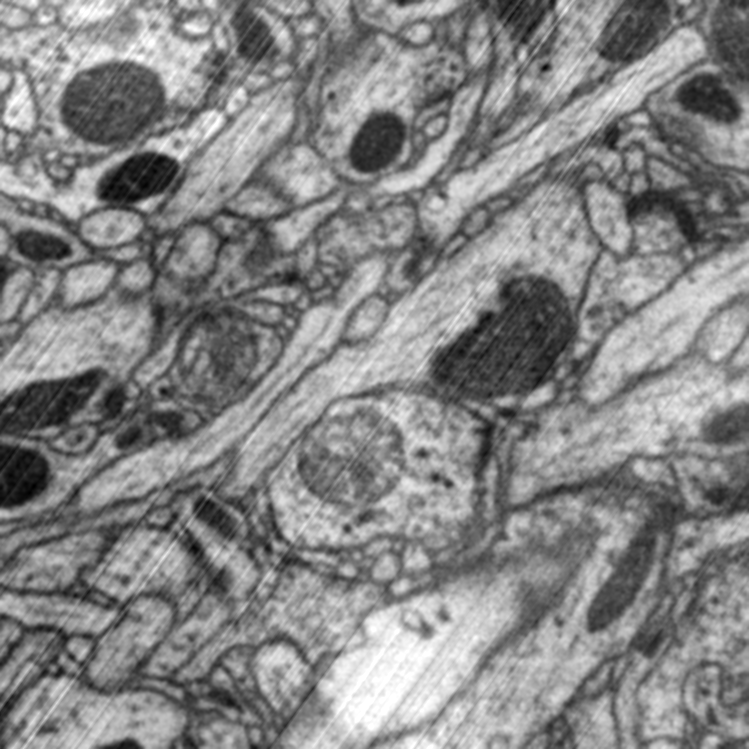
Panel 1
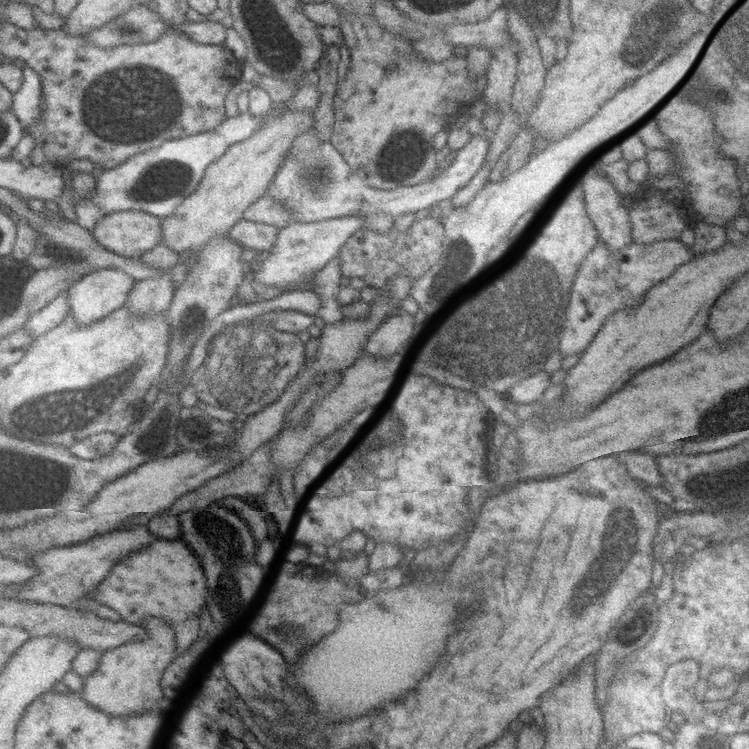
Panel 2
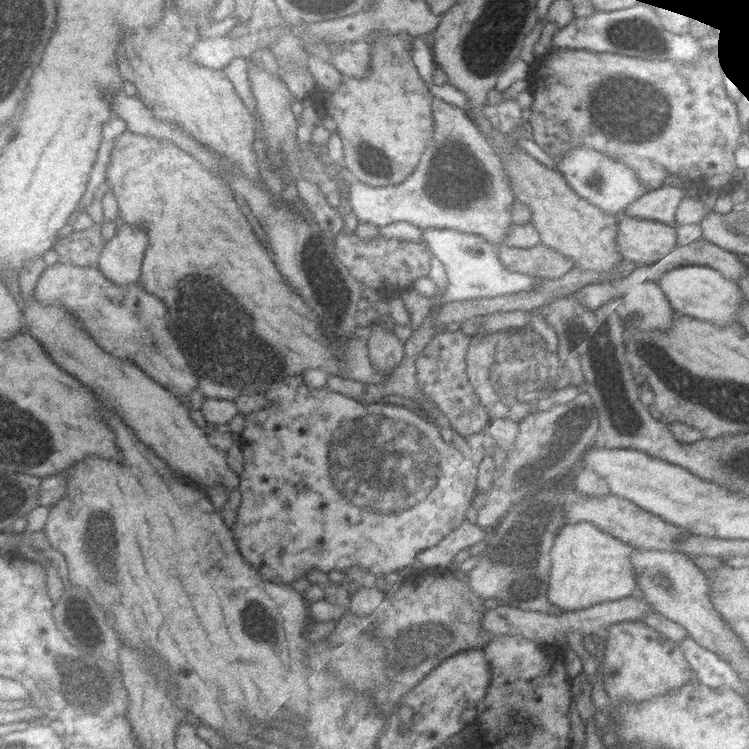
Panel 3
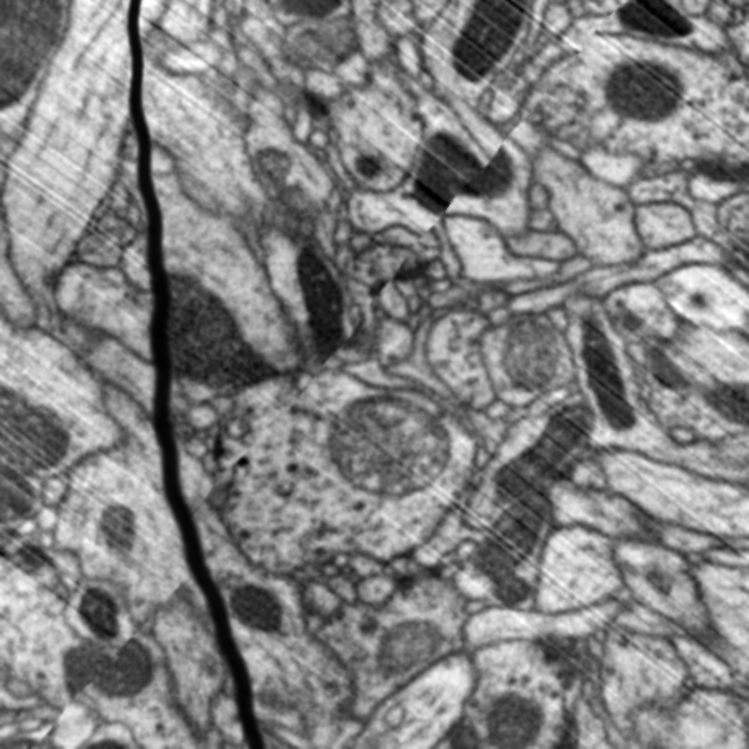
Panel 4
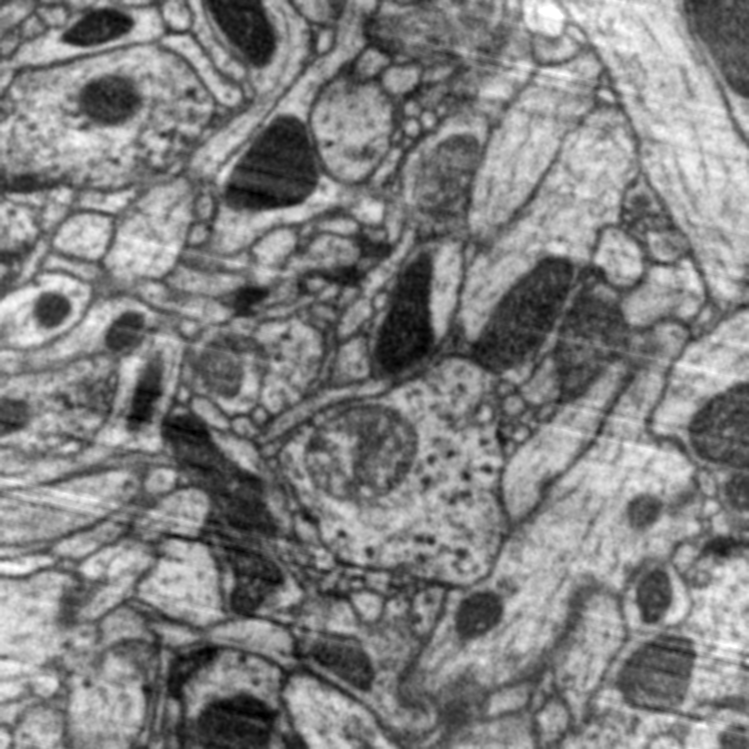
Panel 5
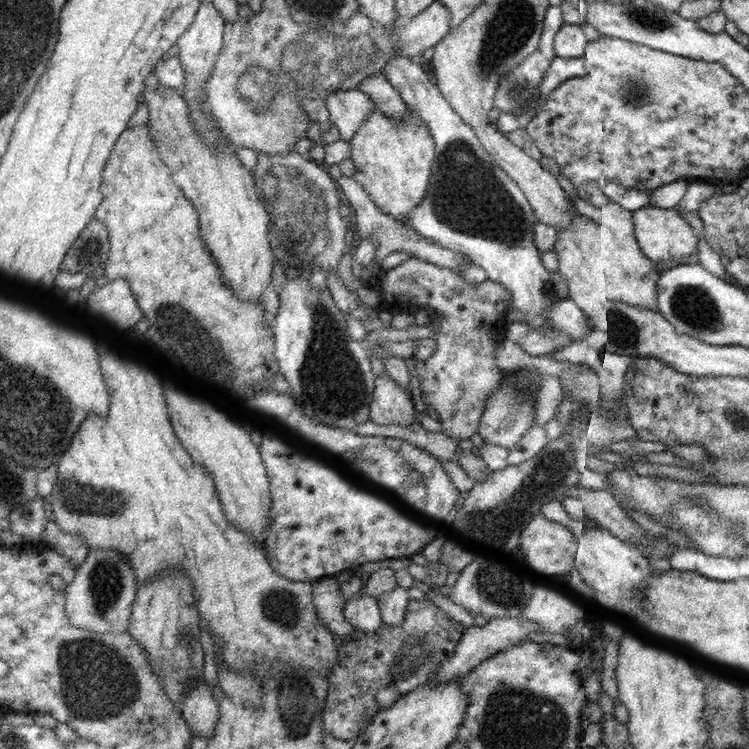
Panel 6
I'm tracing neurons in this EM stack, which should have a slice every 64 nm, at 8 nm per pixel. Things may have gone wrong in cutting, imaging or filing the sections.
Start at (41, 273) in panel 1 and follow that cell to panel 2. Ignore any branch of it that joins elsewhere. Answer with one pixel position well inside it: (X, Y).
(42, 323)

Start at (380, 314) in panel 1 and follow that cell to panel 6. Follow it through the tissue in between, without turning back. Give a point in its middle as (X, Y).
(391, 406)

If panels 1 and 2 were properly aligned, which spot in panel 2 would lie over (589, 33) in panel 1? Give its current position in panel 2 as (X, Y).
(611, 39)

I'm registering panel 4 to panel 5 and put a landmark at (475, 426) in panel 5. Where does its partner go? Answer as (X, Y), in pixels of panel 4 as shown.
(245, 440)

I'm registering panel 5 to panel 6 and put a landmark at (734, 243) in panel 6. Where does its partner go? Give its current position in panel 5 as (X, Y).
(8, 248)

